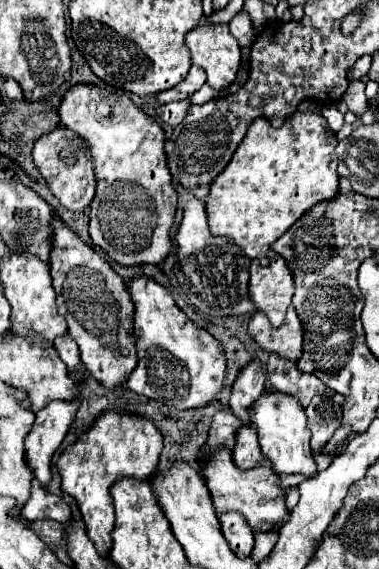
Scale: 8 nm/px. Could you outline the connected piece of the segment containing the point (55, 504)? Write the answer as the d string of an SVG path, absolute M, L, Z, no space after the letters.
M33 480L33 488L31 488L31 498L27 502L27 506L21 510L21 516L27 520L41 520L41 518L51 518L57 520L61 524L69 522L71 518L71 508L63 502L63 498L51 494L49 490L41 488L39 480Z

